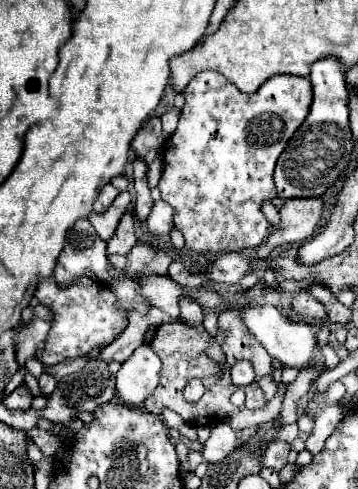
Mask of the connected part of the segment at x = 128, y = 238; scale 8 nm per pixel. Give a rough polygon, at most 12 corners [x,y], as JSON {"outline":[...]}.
{"outline":[[125,213],[115,235],[107,255],[127,255],[135,245],[133,213]]}

